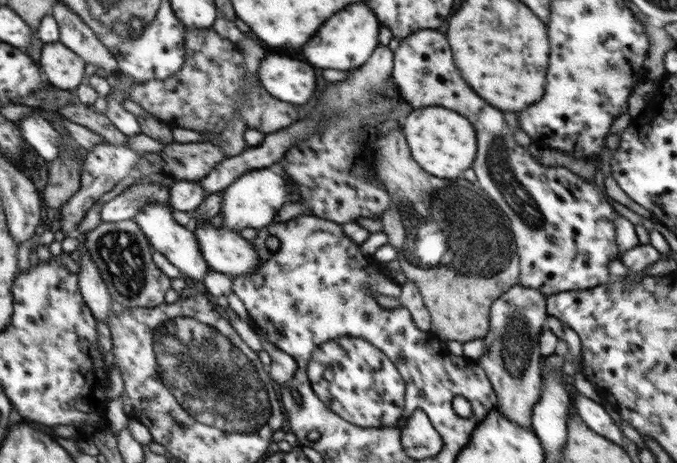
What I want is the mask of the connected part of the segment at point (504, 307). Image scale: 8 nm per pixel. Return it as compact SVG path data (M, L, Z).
M520 284L504 292L492 304L490 330L482 338L486 352L477 360L486 371L497 396L494 409L522 428L531 428L532 408L541 395L540 362L544 356L539 351L539 338L542 330L547 327L546 299L539 290Z

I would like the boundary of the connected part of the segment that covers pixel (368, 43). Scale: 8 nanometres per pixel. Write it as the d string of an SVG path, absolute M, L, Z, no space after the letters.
M353 3L336 12L328 22L320 26L320 30L304 44L306 62L318 68L334 68L334 70L354 70L362 66L370 55L378 48L380 22L376 14L363 3Z

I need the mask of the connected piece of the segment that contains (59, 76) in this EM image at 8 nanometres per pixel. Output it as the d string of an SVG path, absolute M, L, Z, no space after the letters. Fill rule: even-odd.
M60 41L43 45L43 52L38 62L49 84L68 91L75 90L82 84L86 64L87 62L71 47Z

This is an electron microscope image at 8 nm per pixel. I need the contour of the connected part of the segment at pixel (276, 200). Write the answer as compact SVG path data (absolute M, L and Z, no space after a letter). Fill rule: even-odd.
M266 167L263 169L254 169L246 174L240 175L228 188L222 191L222 209L220 214L224 217L223 227L237 231L242 229L253 229L255 231L271 226L275 219L280 217L282 208L289 204L289 188L286 187L284 177L280 175L277 167Z

